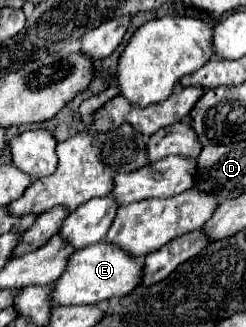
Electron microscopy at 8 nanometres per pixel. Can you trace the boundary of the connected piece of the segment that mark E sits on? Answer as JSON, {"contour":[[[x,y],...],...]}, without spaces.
{"contour":[[[100,240],[88,248],[80,248],[72,254],[66,272],[52,284],[52,302],[60,306],[72,304],[98,304],[112,296],[126,296],[136,286],[142,284],[144,278],[144,262],[138,262],[136,256],[126,250],[110,244],[108,240]]]}

